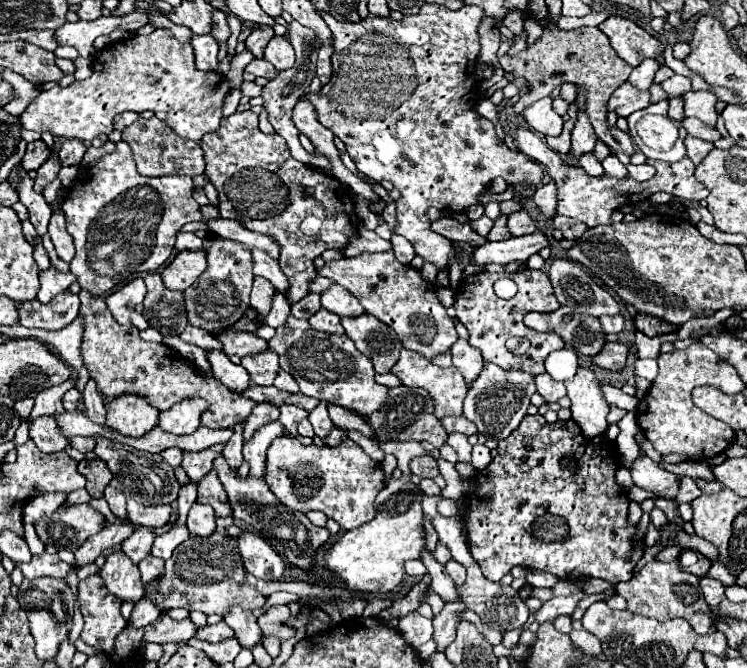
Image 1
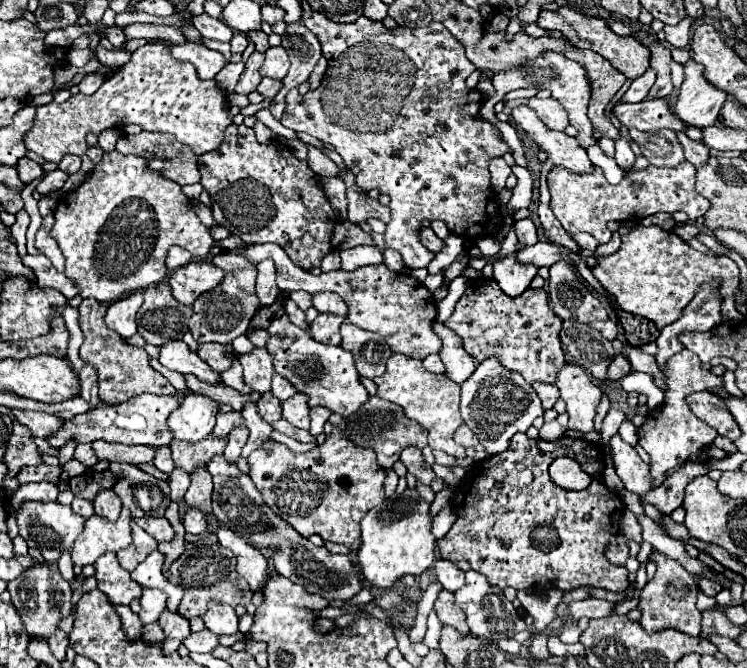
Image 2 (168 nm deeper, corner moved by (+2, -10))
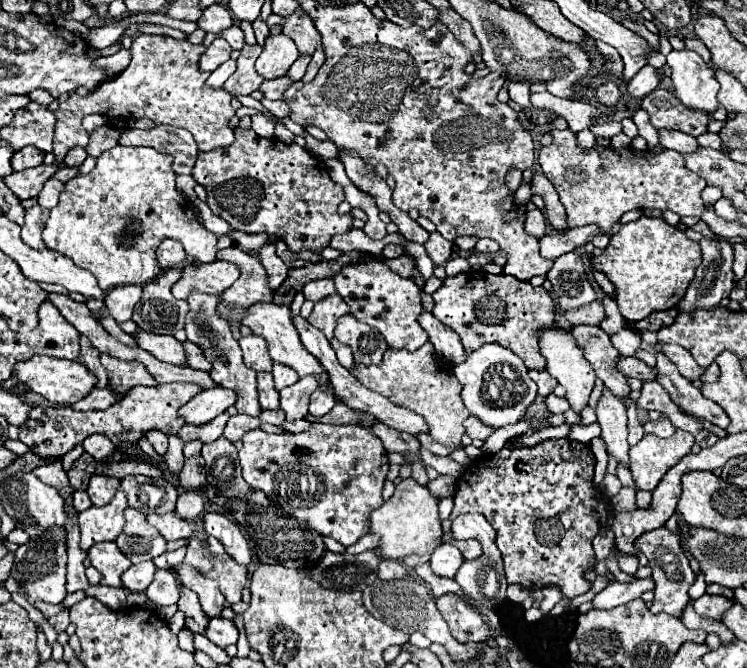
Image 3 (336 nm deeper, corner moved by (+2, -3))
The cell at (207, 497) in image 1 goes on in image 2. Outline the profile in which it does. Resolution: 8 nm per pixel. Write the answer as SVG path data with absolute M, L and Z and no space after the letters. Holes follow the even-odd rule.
M199 468L195 474L191 474L191 486L185 494L185 502L189 508L199 508L205 514L211 514L211 492L213 482L211 474L205 468Z

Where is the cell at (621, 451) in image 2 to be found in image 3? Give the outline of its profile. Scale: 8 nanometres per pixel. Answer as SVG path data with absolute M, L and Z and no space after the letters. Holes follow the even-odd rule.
M607 387L601 393L597 403L597 423L601 425L601 437L607 445L607 451L623 465L627 463L627 409L619 397L615 397Z

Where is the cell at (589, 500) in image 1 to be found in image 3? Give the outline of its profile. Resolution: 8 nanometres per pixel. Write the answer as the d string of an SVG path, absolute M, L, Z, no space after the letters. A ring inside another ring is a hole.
M555 439L543 441L529 449L513 449L507 445L495 455L481 455L479 459L475 459L459 477L455 491L455 509L449 519L443 521L443 543L455 545L465 559L479 557L481 545L475 539L455 541L451 535L451 521L461 513L471 511L483 513L491 527L497 531L497 547L503 553L507 583L517 583L529 591L541 589L545 585L559 585L563 595L569 599L589 591L591 583L587 583L583 575L595 563L595 551L591 541L609 519L611 509L603 501L601 493L593 489L593 463L587 445L573 443L569 439Z

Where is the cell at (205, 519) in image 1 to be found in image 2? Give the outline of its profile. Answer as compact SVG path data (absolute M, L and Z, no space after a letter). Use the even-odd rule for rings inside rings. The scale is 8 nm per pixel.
M189 508L185 518L183 518L183 526L185 526L185 532L187 534L201 534L207 530L207 520L205 520L205 514L201 510L195 510L195 508Z

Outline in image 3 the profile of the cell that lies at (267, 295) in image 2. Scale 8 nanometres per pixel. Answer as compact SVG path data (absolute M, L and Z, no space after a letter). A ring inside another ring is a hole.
M265 245L259 249L259 259L269 275L269 287L277 289L285 279L287 279L287 273L289 273L289 267L277 257L275 253L275 245Z

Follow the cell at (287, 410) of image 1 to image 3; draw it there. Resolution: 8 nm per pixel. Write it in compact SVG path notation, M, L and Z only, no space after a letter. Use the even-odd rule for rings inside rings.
M309 375L309 377L301 377L295 385L281 389L281 409L287 415L287 421L295 421L295 419L303 419L307 415L307 407L309 407L309 397L311 393L319 387L319 381Z

